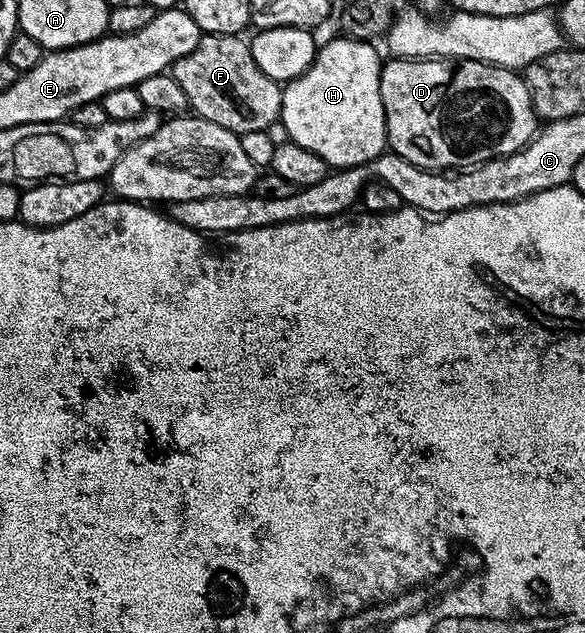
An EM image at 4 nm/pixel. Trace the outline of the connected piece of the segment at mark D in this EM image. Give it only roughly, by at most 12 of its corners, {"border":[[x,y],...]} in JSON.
{"border":[[475,59],[383,62],[389,150],[431,169],[516,153],[525,78]]}

